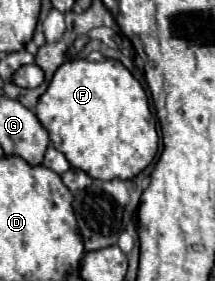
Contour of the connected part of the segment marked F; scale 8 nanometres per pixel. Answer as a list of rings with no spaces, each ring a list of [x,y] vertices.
[[[71,59],[57,67],[35,115],[47,129],[55,149],[93,179],[133,179],[155,157],[159,137],[141,83],[117,59]]]

